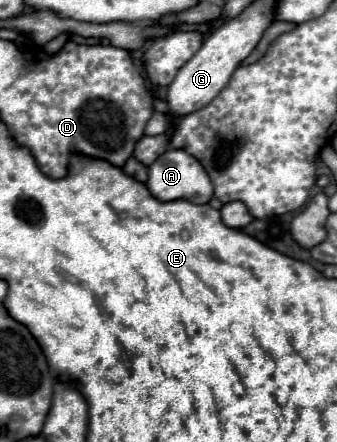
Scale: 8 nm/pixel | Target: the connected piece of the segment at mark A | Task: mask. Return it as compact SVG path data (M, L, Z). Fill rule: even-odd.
M169 148L165 154L161 154L149 166L147 188L151 190L151 194L157 200L163 200L163 202L185 198L193 204L205 204L213 196L213 184L211 184L207 172L205 172L205 168L201 168L199 160L193 160L193 156L189 156L185 150L177 150L177 148Z

